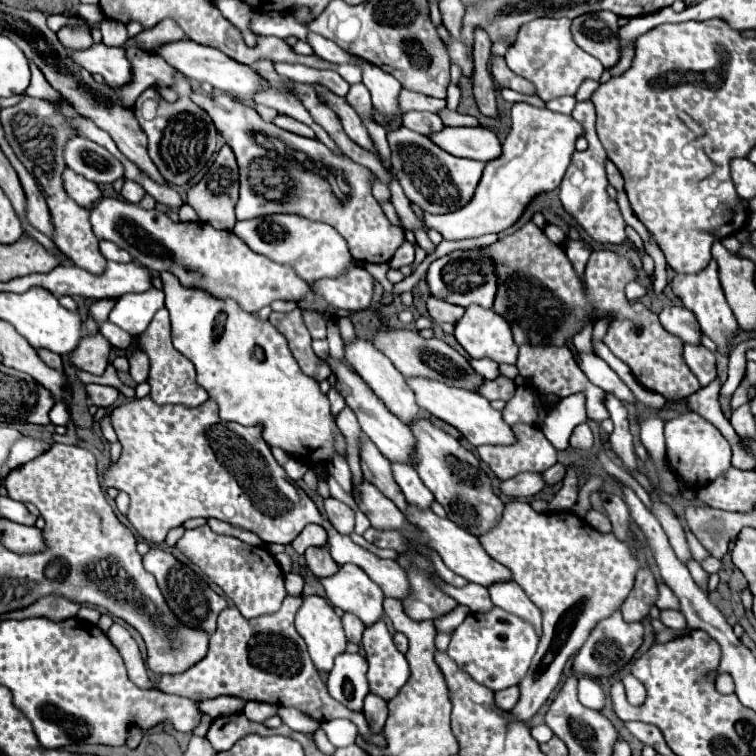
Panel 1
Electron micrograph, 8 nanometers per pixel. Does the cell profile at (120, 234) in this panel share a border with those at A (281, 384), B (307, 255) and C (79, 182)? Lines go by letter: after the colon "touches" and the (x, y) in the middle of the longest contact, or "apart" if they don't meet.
A: touches (208, 292)
B: touches (270, 258)
C: touches (95, 203)

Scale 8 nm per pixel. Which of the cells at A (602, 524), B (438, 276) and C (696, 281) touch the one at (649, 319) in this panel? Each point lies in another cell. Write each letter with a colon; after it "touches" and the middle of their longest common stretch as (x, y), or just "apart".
A: apart
B: touches (493, 272)
C: apart

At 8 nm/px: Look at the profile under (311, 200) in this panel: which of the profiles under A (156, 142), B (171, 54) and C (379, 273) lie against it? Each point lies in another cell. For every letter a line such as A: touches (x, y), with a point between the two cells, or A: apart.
A: touches (206, 111)
B: touches (234, 97)
C: touches (375, 263)

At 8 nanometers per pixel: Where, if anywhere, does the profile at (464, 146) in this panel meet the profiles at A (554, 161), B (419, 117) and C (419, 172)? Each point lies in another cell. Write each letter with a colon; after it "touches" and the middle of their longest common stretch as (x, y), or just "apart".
A: touches (496, 156)
B: touches (436, 131)
C: touches (453, 154)

